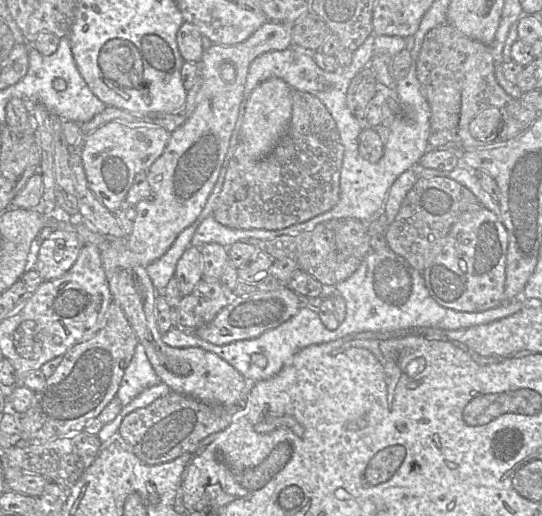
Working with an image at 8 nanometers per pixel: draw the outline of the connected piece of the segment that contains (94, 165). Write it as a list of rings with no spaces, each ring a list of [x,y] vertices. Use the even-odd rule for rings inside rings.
[[[109,122],[85,135],[81,159],[89,188],[110,211],[116,212],[137,174],[147,172],[165,150],[171,132],[149,123]]]

